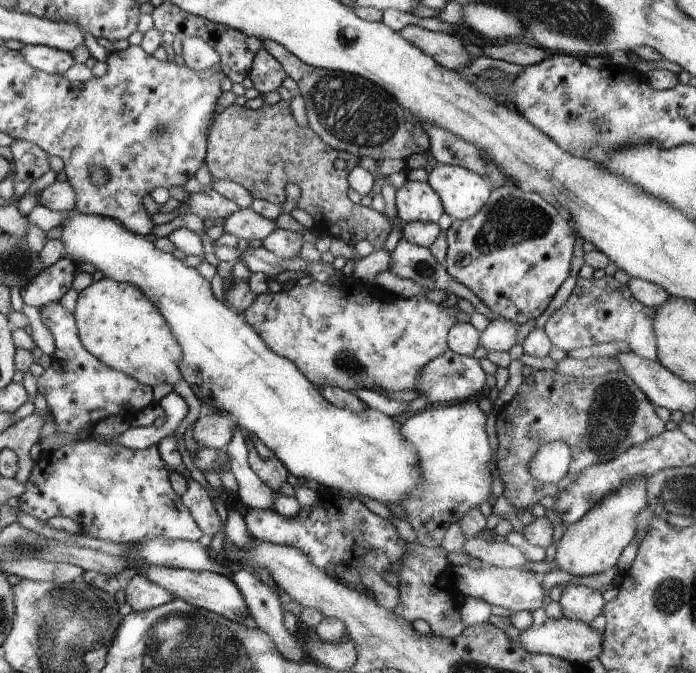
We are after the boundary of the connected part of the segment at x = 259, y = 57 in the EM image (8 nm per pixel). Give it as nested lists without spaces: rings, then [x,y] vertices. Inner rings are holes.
[[[266,49],[257,51],[253,60],[252,73],[249,74],[253,87],[260,95],[277,90],[287,78],[283,66]]]

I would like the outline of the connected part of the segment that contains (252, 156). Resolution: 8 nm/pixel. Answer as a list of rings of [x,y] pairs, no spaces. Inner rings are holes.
[[[281,100],[274,105],[264,102],[259,109],[234,103],[218,113],[210,127],[205,165],[212,183],[219,180],[238,183],[248,189],[254,200],[269,200],[279,205],[290,198],[286,184],[293,182],[301,190],[295,198],[297,208],[312,216],[320,234],[341,238],[352,247],[360,240],[368,240],[374,251],[379,251],[384,249],[391,231],[386,215],[350,202],[346,194],[349,183],[346,176],[358,165],[357,158],[326,144],[310,126],[299,125],[294,120],[292,105]],[[338,158],[346,161],[344,169],[334,166]]]

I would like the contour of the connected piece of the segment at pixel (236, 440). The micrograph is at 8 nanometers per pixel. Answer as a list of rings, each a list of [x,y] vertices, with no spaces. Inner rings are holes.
[[[238,424],[233,430],[231,441],[228,442],[225,452],[232,458],[229,469],[238,484],[236,497],[246,504],[247,508],[267,509],[273,508],[273,492],[265,482],[252,470],[249,463],[249,442],[242,433]]]

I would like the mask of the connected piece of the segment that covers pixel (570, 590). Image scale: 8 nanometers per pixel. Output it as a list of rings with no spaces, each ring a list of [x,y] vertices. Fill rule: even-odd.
[[[584,585],[565,587],[559,603],[564,617],[585,623],[590,623],[596,616],[603,614],[606,604],[602,592]]]

